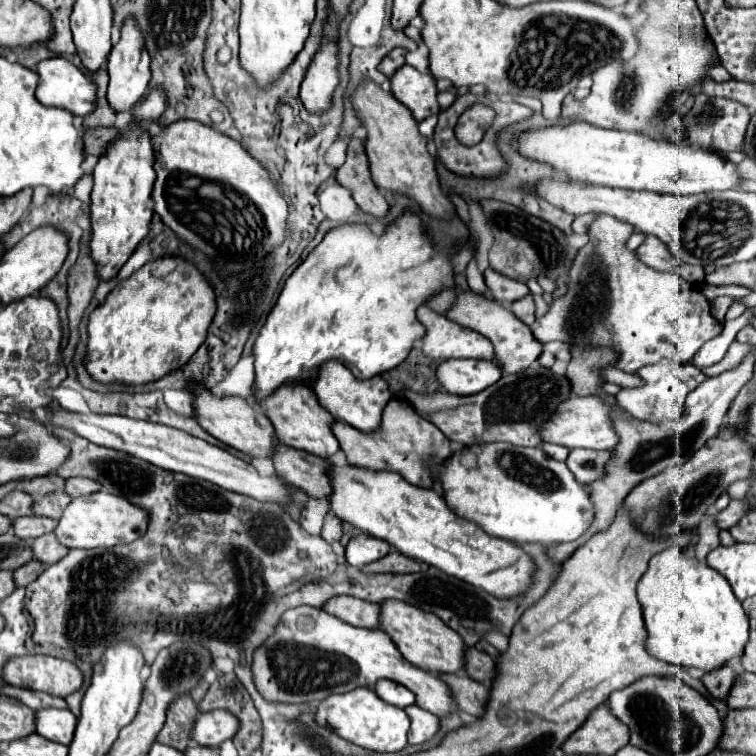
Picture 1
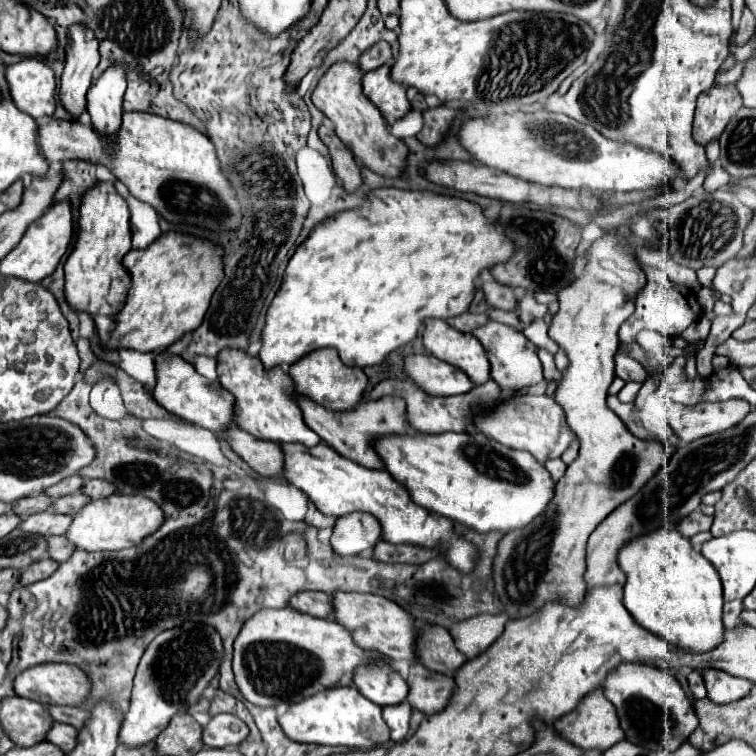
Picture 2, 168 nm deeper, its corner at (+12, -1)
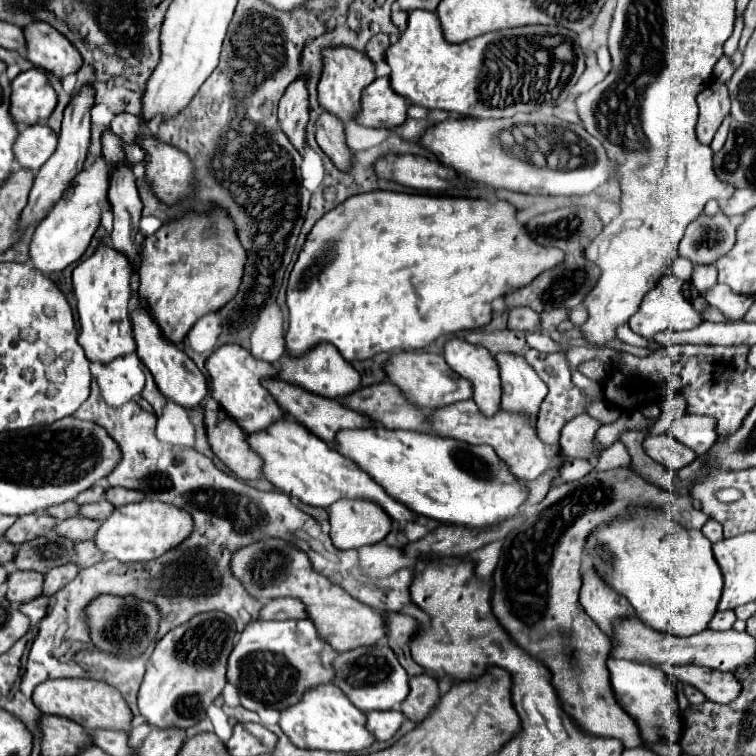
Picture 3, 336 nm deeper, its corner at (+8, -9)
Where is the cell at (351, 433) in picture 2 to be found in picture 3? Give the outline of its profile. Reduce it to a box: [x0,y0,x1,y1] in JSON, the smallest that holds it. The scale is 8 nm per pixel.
[264,378,374,446]

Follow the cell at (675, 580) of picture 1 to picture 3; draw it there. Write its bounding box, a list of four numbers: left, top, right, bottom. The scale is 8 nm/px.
[586,510,722,638]

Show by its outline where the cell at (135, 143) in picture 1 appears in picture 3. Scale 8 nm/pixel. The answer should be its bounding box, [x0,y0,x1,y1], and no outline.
[72,242,136,362]

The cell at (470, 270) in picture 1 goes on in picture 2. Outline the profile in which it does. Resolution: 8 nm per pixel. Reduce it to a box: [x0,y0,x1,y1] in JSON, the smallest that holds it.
[488,308,520,330]

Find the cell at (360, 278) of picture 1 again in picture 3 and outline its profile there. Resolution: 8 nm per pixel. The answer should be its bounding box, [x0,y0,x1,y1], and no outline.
[286,192,564,360]

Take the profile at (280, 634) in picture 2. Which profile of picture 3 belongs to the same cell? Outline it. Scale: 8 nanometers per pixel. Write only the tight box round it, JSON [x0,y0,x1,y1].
[228,598,338,712]

